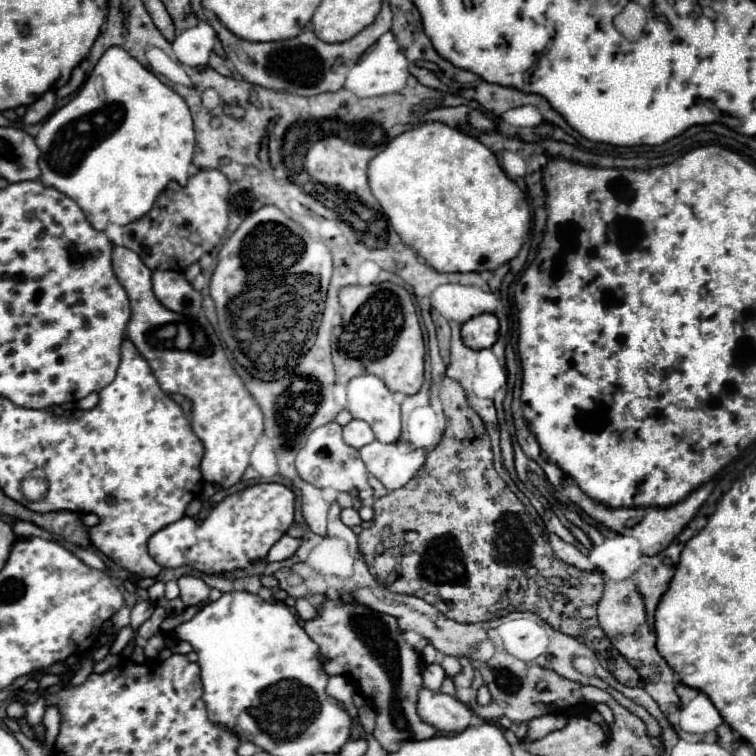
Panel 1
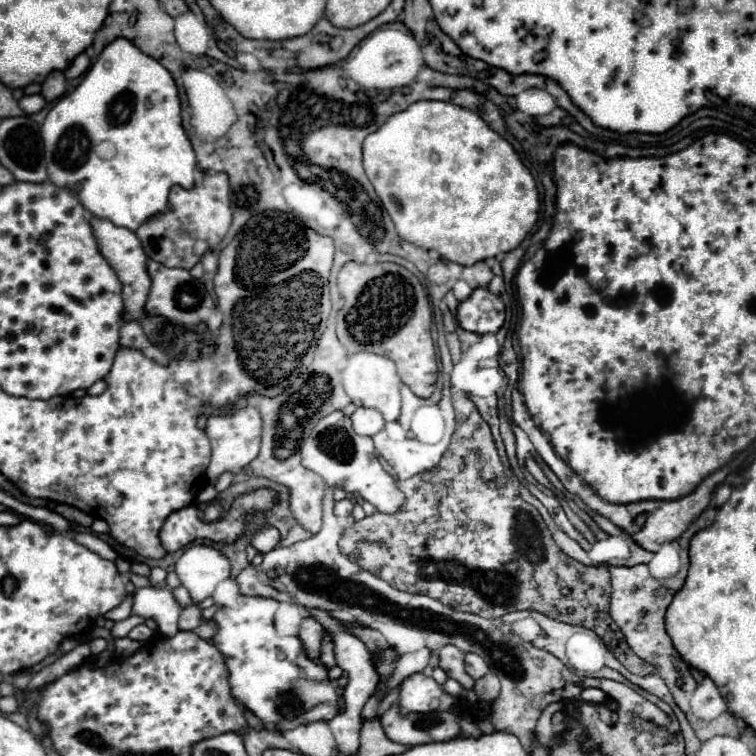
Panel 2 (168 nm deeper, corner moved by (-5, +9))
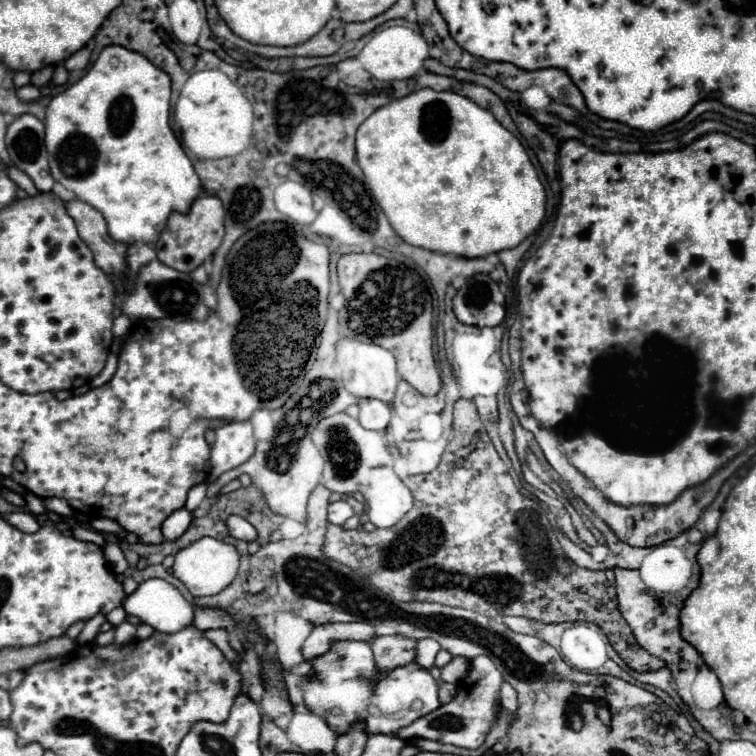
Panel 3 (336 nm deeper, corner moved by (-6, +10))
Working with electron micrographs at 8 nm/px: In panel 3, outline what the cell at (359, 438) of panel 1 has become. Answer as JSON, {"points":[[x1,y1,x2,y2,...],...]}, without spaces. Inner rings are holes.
{"points":[[362,398,358,402,360,406,360,424,368,430,384,430,390,422,390,414,392,408,380,400,372,400,372,398]]}

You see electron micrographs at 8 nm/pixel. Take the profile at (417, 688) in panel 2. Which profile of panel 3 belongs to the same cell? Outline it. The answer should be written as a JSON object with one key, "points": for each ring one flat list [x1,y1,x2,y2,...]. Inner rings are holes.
{"points":[[338,642,328,654,312,660,312,664,316,676,304,678,298,686,304,692,306,706,322,720,326,720,326,724,336,734,344,734,358,718,366,720,366,728,370,734,396,734,398,728,412,724,416,718,440,706,438,682,426,668,420,668,414,662,388,672,386,678,378,680,376,686,372,686,370,676,376,668,368,642]]}

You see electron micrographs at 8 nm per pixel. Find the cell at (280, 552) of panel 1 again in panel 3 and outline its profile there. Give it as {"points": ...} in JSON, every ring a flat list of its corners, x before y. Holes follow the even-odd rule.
{"points":[[230,516,226,520,226,524,230,528,230,536,234,536,238,540,244,540,244,542,258,540,258,530,248,520,244,520,242,516]]}

